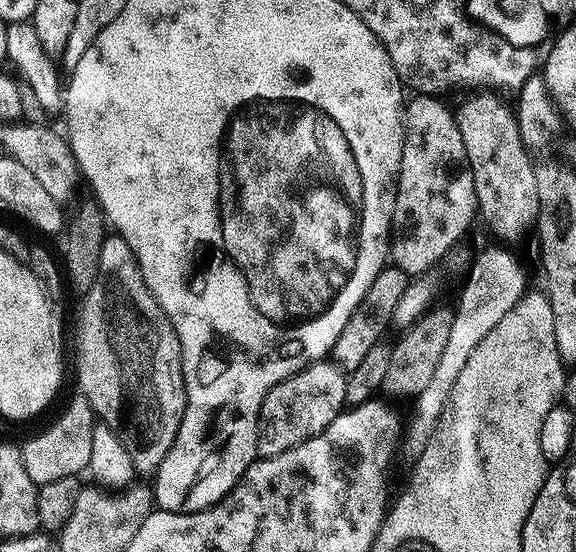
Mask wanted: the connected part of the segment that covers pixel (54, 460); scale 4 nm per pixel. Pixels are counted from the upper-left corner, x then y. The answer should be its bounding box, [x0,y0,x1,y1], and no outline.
[21,394,97,486]

